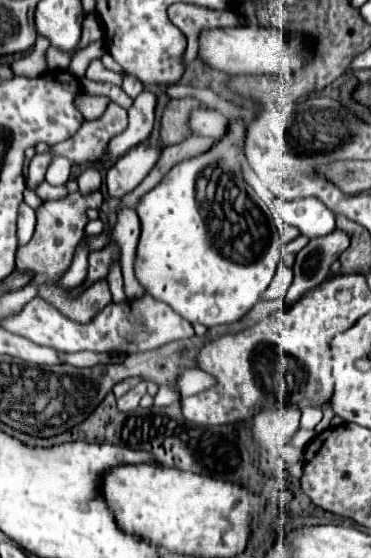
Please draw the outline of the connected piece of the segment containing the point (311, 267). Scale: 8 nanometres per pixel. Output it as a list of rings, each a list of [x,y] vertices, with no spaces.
[[[334,229],[334,233],[328,233],[326,237],[312,237],[308,245],[296,253],[296,263],[292,267],[294,281],[284,297],[284,305],[292,307],[302,293],[320,285],[330,275],[330,265],[348,249],[348,245],[350,235],[340,229]]]

